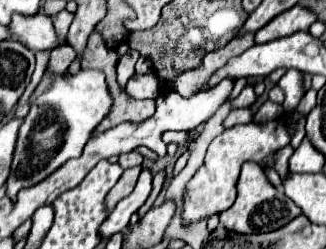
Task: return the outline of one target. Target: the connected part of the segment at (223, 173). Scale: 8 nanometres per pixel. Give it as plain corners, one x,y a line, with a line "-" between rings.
283,118
271,120
267,124
239,124
233,128
227,128
223,134
219,134
207,150
205,156
205,166
197,170
197,174
191,178
187,184
187,194
185,194
185,206
183,206
183,220
185,224
197,222
201,218
209,218
211,214
219,214
227,210
237,196
235,184
241,172
243,162
255,160
261,166
273,164
271,154
283,146
289,144
289,130

